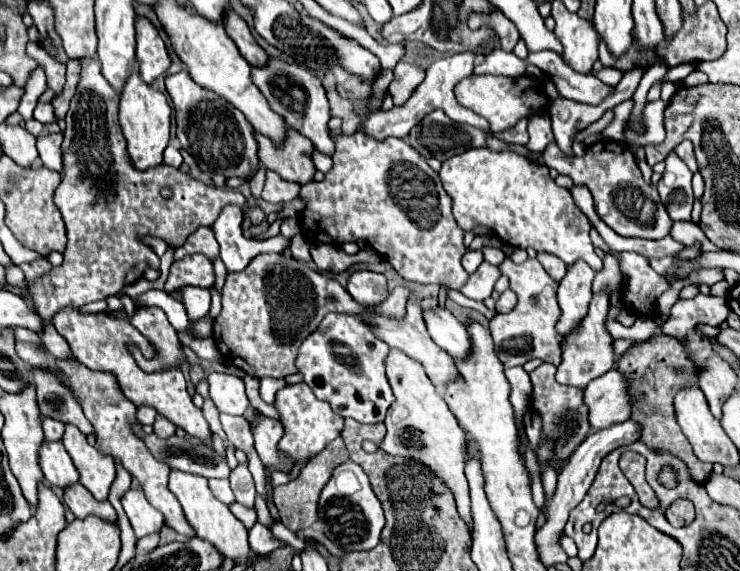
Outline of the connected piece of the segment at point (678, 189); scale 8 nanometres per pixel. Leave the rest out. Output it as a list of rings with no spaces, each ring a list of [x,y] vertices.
[[[669,153],[665,165],[665,173],[657,185],[661,201],[673,221],[689,221],[695,201],[691,191],[693,173],[675,153]]]

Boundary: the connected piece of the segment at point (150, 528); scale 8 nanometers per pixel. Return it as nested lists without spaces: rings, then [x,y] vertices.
[[[129,489],[123,497],[121,497],[121,505],[135,529],[137,539],[157,533],[163,527],[163,515],[149,505],[149,501],[145,499],[141,489]]]

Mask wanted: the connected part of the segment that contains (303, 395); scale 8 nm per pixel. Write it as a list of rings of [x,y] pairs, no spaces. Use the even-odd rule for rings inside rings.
[[[305,383],[287,385],[285,389],[281,389],[277,393],[275,407],[281,413],[281,423],[285,427],[285,435],[279,443],[279,449],[285,451],[289,457],[297,459],[297,463],[301,463],[307,457],[319,455],[327,443],[331,443],[333,439],[337,439],[341,435],[343,417],[337,415],[329,403],[317,399]]]

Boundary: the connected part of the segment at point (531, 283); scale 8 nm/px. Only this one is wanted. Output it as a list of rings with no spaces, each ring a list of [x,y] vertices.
[[[509,257],[499,265],[501,273],[509,277],[511,289],[517,293],[519,303],[509,315],[497,315],[491,319],[489,329],[495,341],[497,357],[505,367],[517,367],[527,363],[529,359],[541,359],[553,365],[561,363],[561,343],[567,335],[557,333],[555,325],[561,317],[561,309],[557,303],[557,281],[549,277],[549,273],[541,267],[537,259],[527,259],[521,265],[515,265]]]

